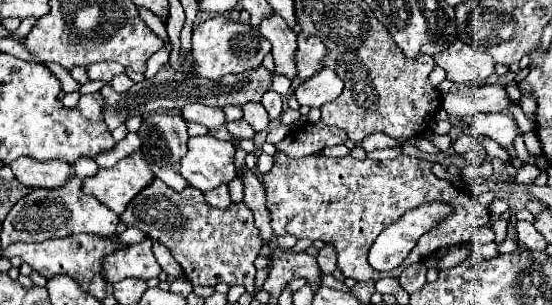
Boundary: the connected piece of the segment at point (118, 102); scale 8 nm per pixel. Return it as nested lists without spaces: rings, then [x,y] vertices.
[[[163,66],[151,80],[143,80],[139,84],[133,84],[129,92],[119,94],[115,92],[109,84],[101,88],[101,96],[103,96],[103,120],[107,124],[109,130],[115,130],[117,126],[125,124],[131,116],[145,116],[149,112],[157,112],[157,110],[177,110],[183,108],[185,104],[191,102],[199,102],[205,106],[245,106],[247,102],[261,102],[261,96],[271,88],[271,74],[259,66],[255,70],[247,70],[235,76],[225,76],[221,80],[205,80],[205,78],[197,78],[191,74],[177,74],[171,66]]]

